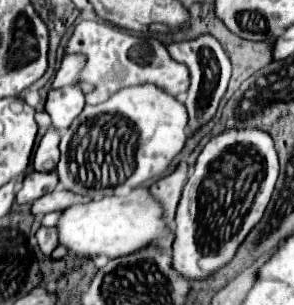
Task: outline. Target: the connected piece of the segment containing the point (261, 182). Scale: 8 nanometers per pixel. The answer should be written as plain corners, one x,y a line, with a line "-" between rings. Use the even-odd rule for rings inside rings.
231,128
213,136
201,150
177,206
173,242
175,270
189,282
197,282
225,268
235,258
247,234
259,224
271,200
277,176
277,152
265,130

